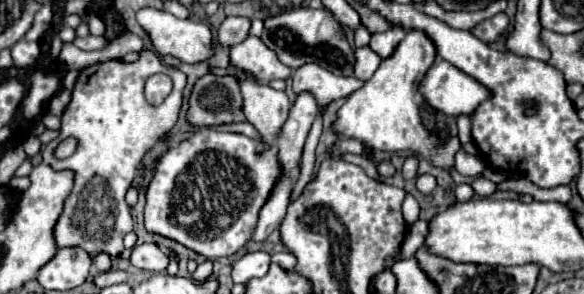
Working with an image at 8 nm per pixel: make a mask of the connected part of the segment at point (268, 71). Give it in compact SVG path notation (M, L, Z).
M248 36L230 48L230 66L246 72L258 82L270 82L276 78L286 80L292 74L288 66L276 60L276 54L272 50L264 48L264 42L258 36Z

